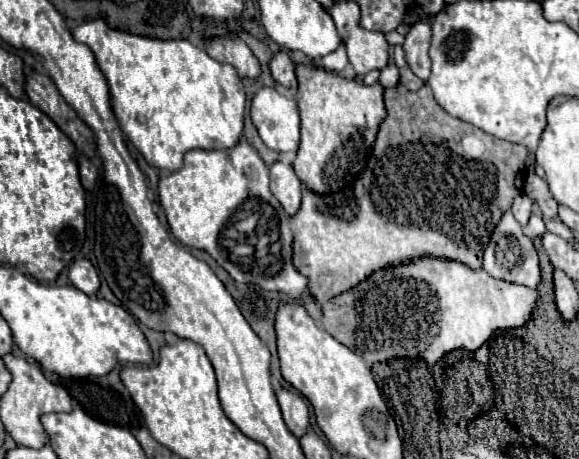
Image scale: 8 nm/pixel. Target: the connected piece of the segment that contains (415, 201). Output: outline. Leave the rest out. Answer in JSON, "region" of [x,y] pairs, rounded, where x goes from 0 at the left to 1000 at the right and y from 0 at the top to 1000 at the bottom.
{"region":[[[689,181],[686,190],[665,194],[665,233],[668,233],[668,255],[655,277],[651,307],[644,316],[637,355],[634,355],[630,373],[623,377],[623,386],[606,407],[599,407],[596,416],[568,420],[558,429],[537,420],[534,412],[523,412],[520,455],[513,468],[499,473],[499,490],[503,490],[503,503],[509,512],[506,573],[509,573],[513,590],[534,608],[534,634],[541,638],[541,647],[551,664],[558,664],[558,660],[572,656],[575,647],[610,630],[610,621],[620,621],[623,612],[630,612],[637,603],[637,595],[648,595],[651,586],[668,586],[672,577],[699,577],[699,569],[717,569],[720,560],[769,560],[779,569],[796,569],[800,577],[810,577],[810,586],[831,586],[831,560],[838,547],[838,525],[845,525],[845,516],[848,516],[858,481],[869,473],[869,464],[883,455],[893,420],[903,416],[910,325],[903,316],[879,312],[879,307],[858,303],[851,294],[841,294],[831,281],[824,281],[824,277],[817,277],[817,272],[810,272],[789,255],[779,255],[765,233],[758,233],[758,224],[751,220],[741,190],[727,190],[724,198],[710,203]]]}

